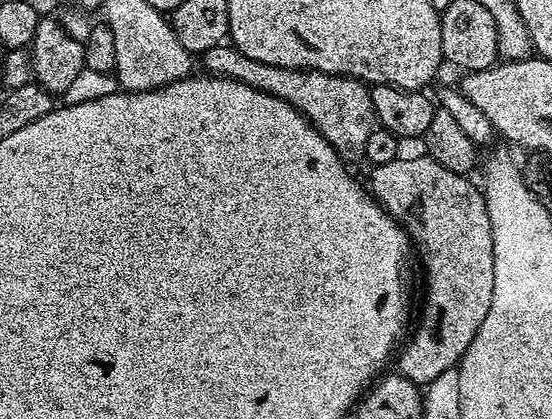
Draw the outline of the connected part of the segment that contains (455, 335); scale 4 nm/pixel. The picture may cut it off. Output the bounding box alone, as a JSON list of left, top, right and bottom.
[368,154,494,386]

